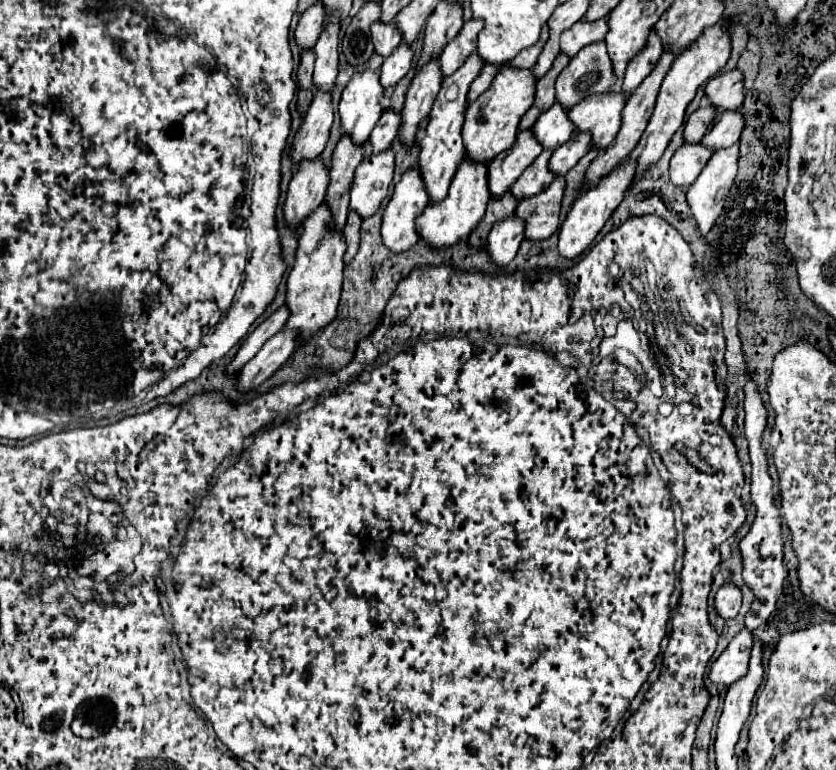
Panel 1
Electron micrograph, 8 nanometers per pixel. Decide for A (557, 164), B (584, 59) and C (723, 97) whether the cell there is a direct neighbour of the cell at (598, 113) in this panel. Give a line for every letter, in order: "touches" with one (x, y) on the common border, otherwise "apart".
A: touches (589, 132)
B: touches (589, 96)
C: apart

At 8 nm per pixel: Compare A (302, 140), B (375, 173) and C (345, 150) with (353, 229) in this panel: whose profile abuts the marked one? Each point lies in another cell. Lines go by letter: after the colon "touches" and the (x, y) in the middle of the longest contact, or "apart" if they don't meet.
A: apart
B: touches (357, 213)
C: touches (346, 219)

